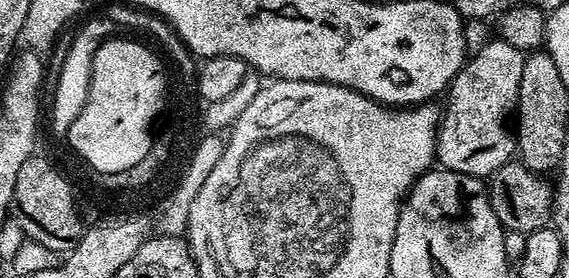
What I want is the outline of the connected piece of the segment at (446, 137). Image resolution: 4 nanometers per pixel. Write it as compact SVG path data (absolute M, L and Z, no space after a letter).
M496 37L478 50L478 53L471 55L452 78L446 92L448 104L442 107L442 118L436 132L436 159L443 170L457 171L463 175L491 177L503 163L513 158L514 131L510 124L514 119L518 84L522 82L522 65L525 58L525 52L514 49L514 45Z

